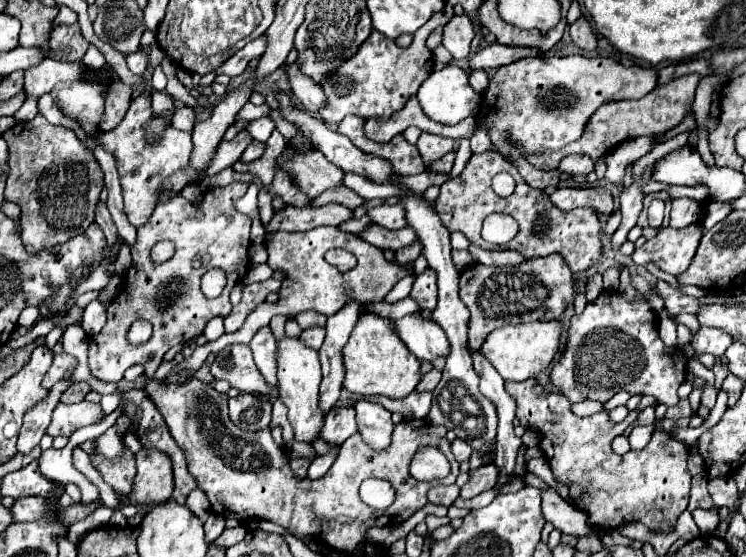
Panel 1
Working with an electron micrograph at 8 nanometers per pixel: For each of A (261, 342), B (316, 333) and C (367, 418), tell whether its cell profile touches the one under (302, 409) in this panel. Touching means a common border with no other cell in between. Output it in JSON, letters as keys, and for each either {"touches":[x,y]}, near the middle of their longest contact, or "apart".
{"A":{"touches":[277,362]},"B":{"touches":[305,345]},"C":"apart"}

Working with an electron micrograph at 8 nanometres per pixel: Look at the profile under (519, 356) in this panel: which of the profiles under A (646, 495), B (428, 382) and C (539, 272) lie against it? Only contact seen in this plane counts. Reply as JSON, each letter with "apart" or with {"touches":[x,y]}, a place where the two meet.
{"A":{"touches":[520,381]},"B":"apart","C":{"touches":[516,323]}}

